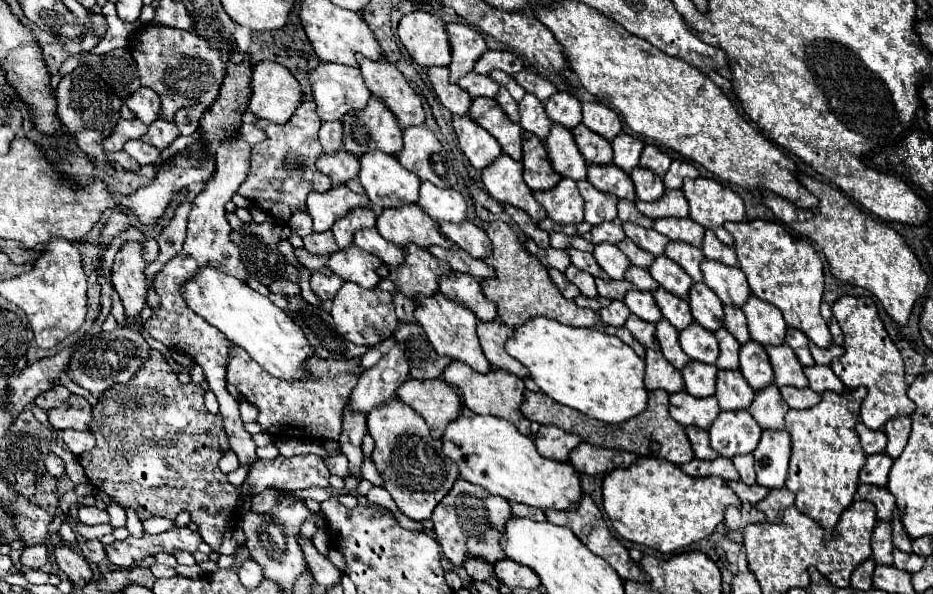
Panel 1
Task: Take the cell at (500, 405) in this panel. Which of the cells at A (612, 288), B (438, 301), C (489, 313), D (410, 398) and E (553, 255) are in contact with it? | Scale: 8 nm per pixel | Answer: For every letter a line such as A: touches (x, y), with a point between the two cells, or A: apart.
A: apart
B: touches (471, 366)
C: apart
D: touches (454, 387)
E: apart

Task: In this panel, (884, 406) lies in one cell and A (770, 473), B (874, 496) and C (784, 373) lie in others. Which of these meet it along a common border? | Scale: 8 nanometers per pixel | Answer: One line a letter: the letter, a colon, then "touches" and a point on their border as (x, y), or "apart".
A: apart
B: apart
C: apart

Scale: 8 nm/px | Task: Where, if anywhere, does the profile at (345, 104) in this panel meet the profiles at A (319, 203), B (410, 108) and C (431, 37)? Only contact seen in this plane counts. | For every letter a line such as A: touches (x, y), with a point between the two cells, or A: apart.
A: apart
B: touches (364, 81)
C: apart

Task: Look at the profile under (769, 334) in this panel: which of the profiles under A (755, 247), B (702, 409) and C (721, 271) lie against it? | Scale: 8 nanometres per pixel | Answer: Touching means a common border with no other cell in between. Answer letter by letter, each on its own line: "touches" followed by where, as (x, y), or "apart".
A: touches (774, 306)
B: apart
C: touches (746, 301)

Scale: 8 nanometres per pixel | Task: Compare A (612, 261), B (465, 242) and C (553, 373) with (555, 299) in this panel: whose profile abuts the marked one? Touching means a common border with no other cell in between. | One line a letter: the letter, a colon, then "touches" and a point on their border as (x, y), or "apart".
A: apart
B: touches (490, 243)
C: touches (556, 320)

